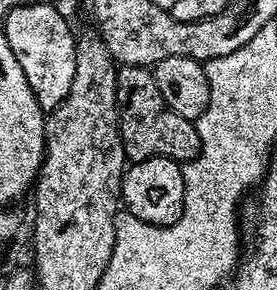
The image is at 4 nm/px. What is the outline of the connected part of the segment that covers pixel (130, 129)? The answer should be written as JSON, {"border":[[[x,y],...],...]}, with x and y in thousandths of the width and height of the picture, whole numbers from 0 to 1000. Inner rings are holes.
{"border":[[[433,228],[415,252],[430,352],[430,455],[444,510],[473,562],[527,548],[704,548],[726,514],[726,472],[700,421],[625,390],[567,307],[556,255],[523,231]]]}

